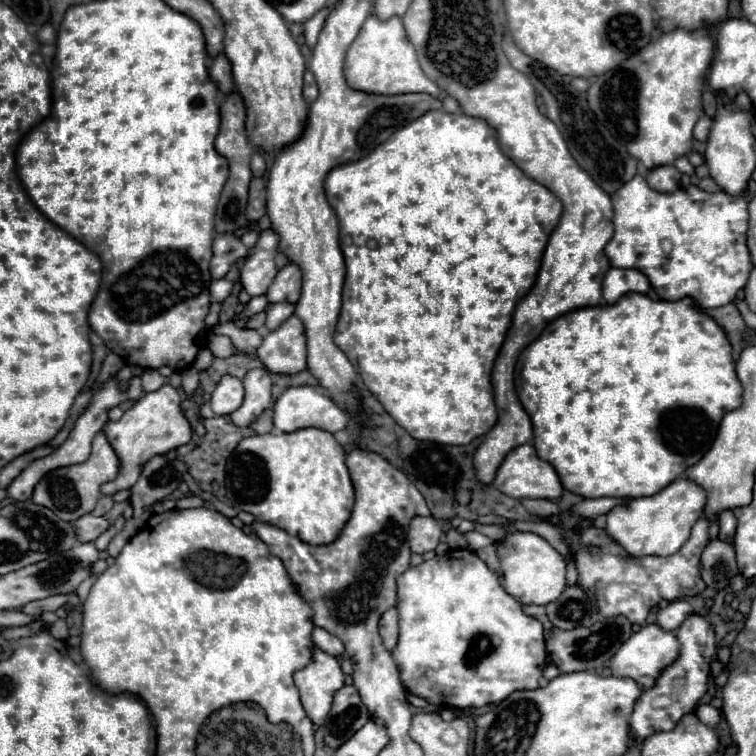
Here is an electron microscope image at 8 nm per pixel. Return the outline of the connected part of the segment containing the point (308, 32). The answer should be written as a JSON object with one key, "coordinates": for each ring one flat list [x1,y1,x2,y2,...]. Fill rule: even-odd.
{"coordinates":[[324,7,322,11,318,11,312,19,308,19,308,21,304,23,304,37,306,37,306,45,308,45,310,49,316,45,318,33,322,31,324,21,326,21,326,17,328,17,328,13,330,13,330,7]]}

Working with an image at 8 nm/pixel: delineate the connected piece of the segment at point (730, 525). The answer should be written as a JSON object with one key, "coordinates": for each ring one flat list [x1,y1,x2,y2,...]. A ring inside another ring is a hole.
{"coordinates":[[724,511,720,515,720,539,726,539,726,543,734,541,734,527,736,527,736,519,732,511]]}

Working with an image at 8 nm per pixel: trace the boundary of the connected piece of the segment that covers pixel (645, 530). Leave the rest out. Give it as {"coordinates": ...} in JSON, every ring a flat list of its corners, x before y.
{"coordinates":[[676,479,670,485,666,485,662,491,658,491,656,495,650,497,640,497,640,499,632,499,628,505,618,505,612,511,606,513,606,533,624,547,624,551,628,555,674,555,682,543,686,543,686,539,690,537,690,529,692,525,704,515,704,503,706,503,706,493,702,487,698,487,696,483,688,481,688,479]]}

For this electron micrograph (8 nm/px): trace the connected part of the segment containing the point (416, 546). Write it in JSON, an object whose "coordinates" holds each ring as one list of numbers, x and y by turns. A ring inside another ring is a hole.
{"coordinates":[[414,517,410,523,410,549,416,555,422,555,426,551,434,551,442,537,442,525,434,517]]}

